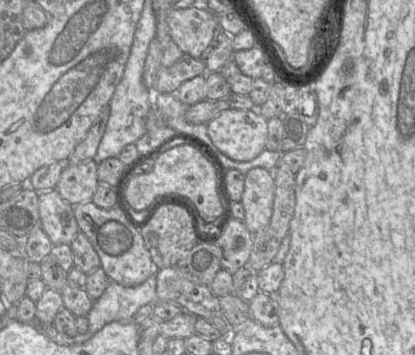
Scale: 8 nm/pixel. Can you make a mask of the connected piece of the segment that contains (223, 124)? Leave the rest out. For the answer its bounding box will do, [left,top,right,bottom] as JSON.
[207,108,268,162]

